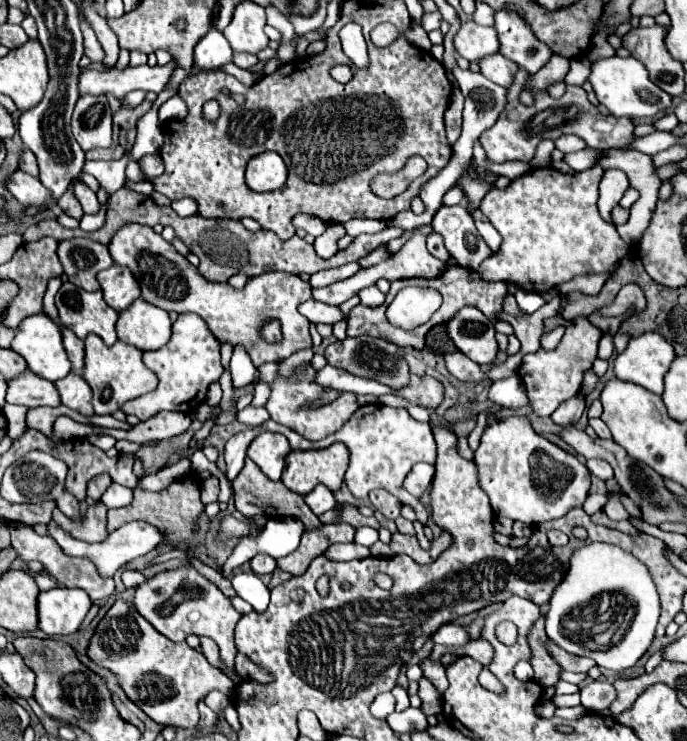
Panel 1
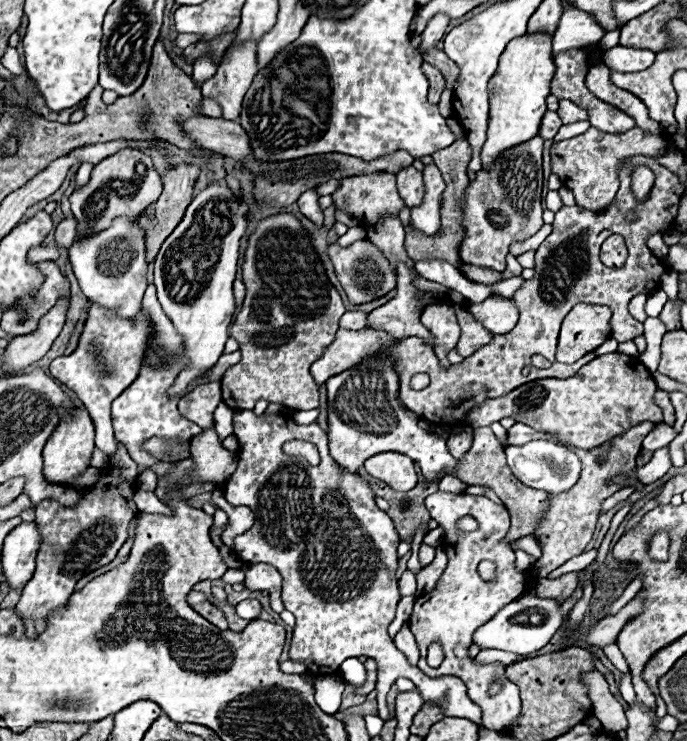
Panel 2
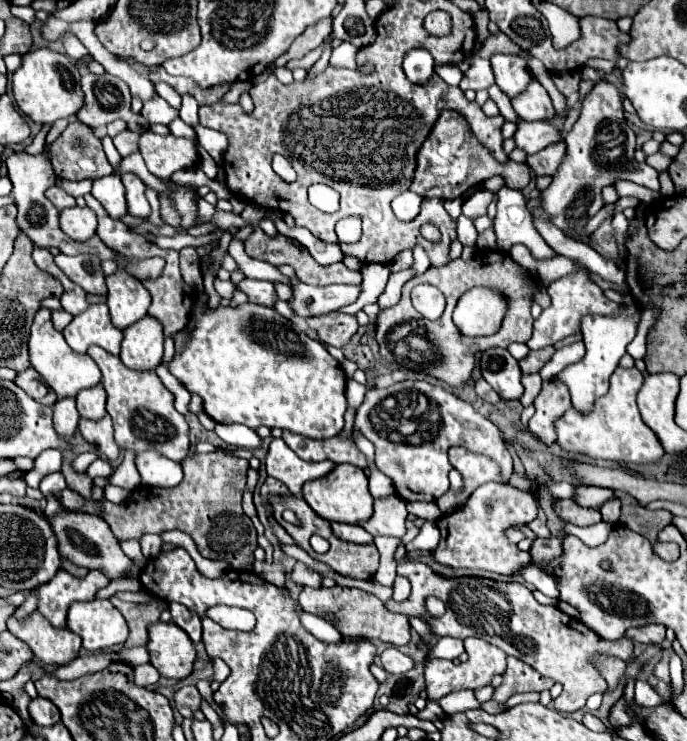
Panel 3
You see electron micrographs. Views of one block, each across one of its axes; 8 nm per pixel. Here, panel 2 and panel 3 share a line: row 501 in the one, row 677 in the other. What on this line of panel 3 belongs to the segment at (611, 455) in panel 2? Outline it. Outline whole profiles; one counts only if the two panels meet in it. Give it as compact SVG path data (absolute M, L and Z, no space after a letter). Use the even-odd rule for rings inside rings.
M402 560L398 562L398 574L406 576L412 582L412 594L404 602L394 602L390 598L386 608L390 612L402 612L408 616L420 618L420 604L426 596L436 596L446 604L446 614L432 620L432 632L438 636L454 636L454 638L468 638L476 636L482 638L508 656L520 658L522 662L530 664L542 676L548 676L564 686L562 696L552 700L554 708L562 714L572 714L584 708L586 700L596 692L606 692L606 680L598 672L596 664L592 662L594 654L616 656L626 663L634 660L634 644L628 638L620 638L608 642L598 638L588 626L580 620L568 618L556 606L540 604L532 592L520 582L496 582L490 578L476 578L476 576L462 576L462 578L446 578L434 572L428 564L416 560Z

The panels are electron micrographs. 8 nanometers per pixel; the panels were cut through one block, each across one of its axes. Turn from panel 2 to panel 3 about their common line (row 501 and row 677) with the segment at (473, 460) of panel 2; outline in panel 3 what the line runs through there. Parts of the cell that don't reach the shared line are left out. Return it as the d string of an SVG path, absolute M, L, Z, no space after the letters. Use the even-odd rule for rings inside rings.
M508 656L508 668L502 674L502 684L494 690L492 700L504 704L512 694L518 692L542 692L548 690L554 684L554 680L538 674L532 666L526 666L522 660Z

